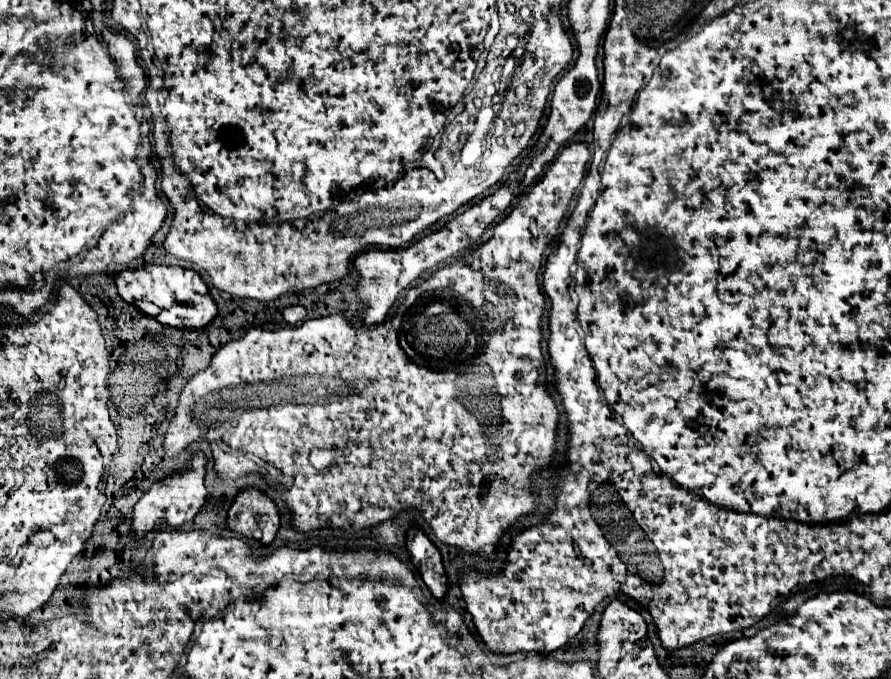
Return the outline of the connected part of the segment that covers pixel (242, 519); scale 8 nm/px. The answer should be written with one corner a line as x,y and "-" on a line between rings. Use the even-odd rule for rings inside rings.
248,487
236,495
226,523
232,531
238,531
248,539
260,539
268,545
278,533
280,513
276,503
264,491

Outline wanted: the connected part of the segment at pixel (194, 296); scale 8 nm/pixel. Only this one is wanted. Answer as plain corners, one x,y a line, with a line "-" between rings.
148,265
144,269
126,269
116,277
118,293
130,305
142,309
144,301
158,307
156,319
176,329
202,329
218,315
218,305
210,297
206,283
192,269
170,267
170,265

